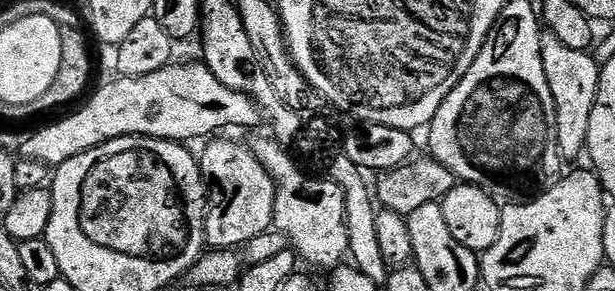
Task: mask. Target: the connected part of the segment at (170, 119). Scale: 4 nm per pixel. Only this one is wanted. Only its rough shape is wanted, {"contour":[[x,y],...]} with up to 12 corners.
{"contour":[[201,61],[119,76],[40,127],[56,168],[117,138],[190,144],[260,122]]}

